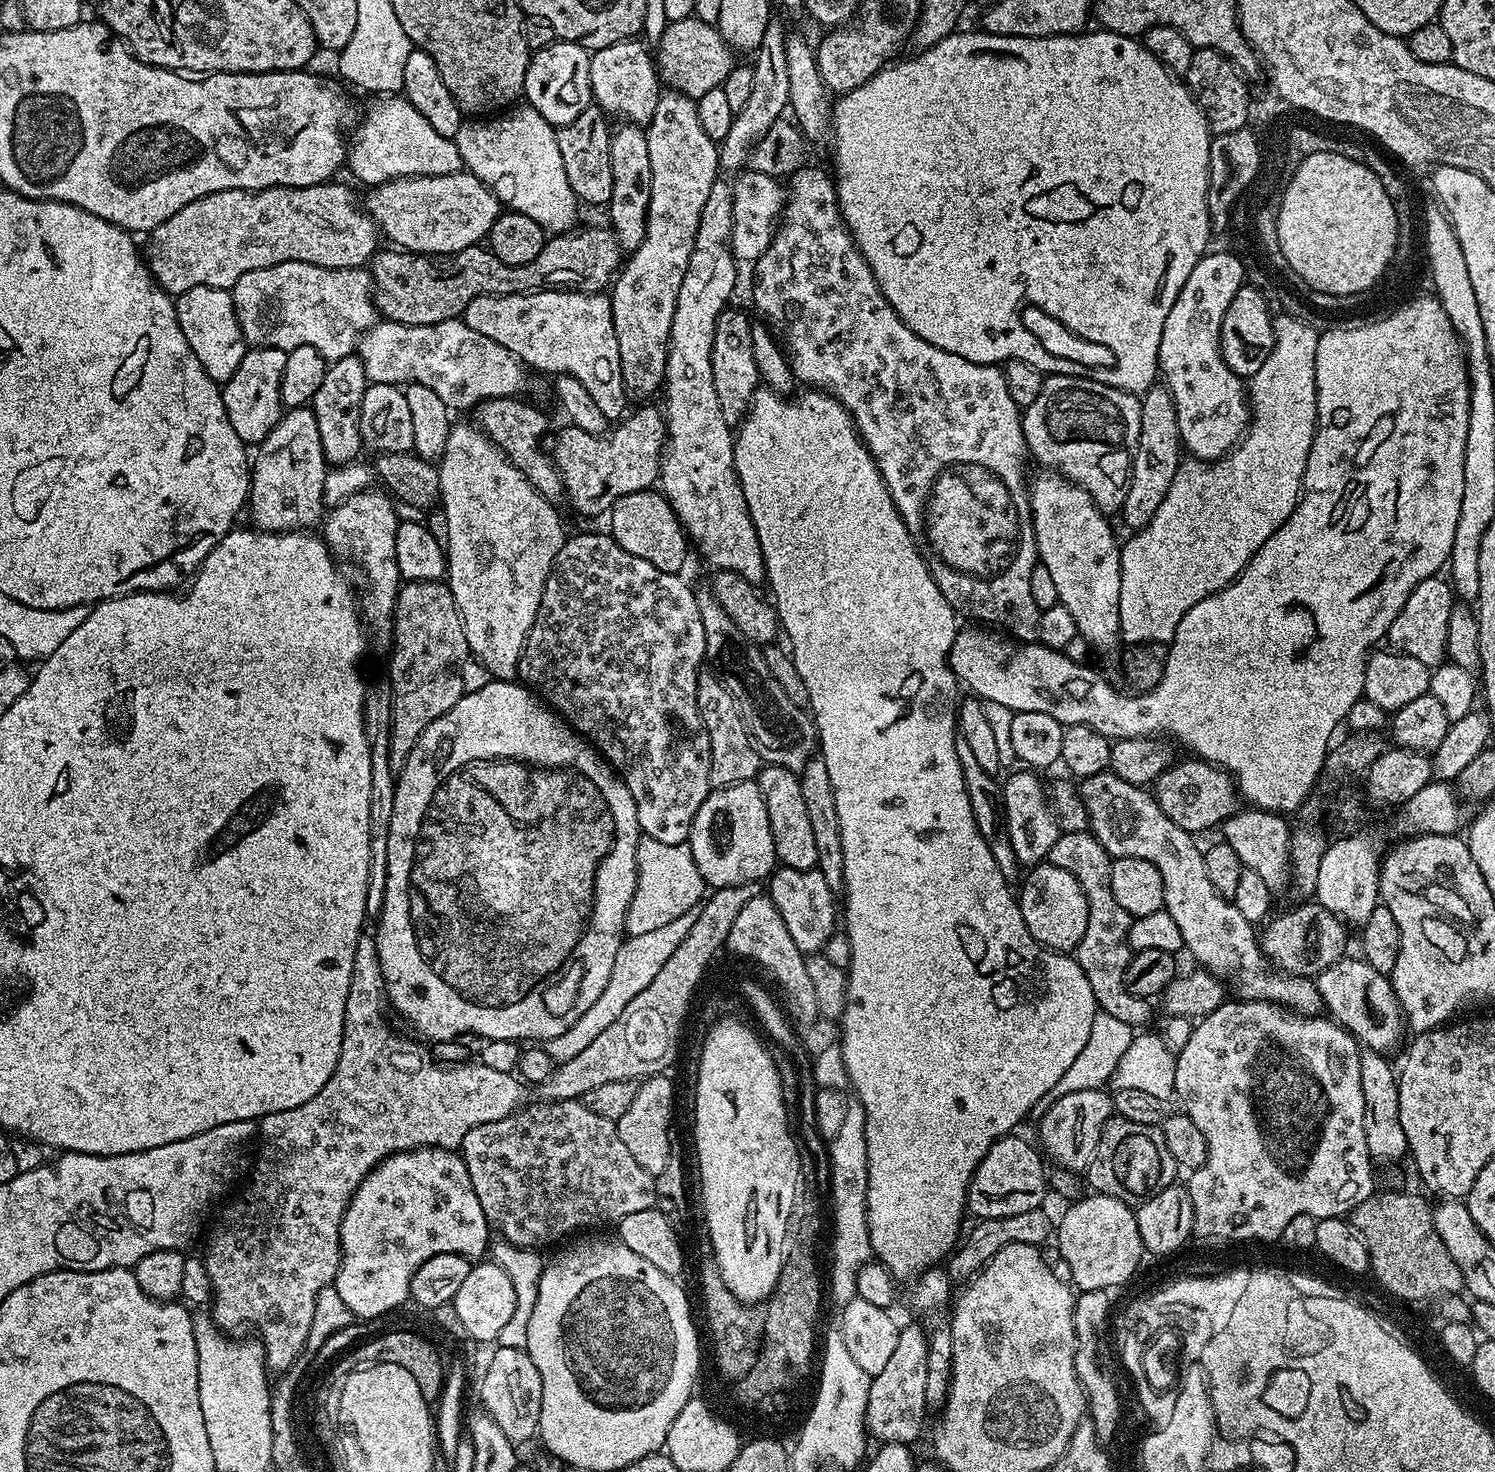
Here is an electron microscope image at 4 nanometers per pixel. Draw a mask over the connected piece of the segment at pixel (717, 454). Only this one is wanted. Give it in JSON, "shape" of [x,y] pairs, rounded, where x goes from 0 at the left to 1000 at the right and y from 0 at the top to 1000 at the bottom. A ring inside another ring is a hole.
{"shape":[[[480,121],[478,126],[475,126],[472,140],[470,140],[464,170],[459,181],[459,189],[456,189],[456,194],[454,196],[454,208],[451,208],[451,219],[448,221],[445,254],[443,262],[443,279],[447,295],[444,300],[444,308],[441,311],[440,329],[452,347],[460,367],[464,370],[465,374],[466,372],[471,377],[472,382],[477,383],[477,387],[490,389],[499,393],[499,395],[508,398],[512,394],[510,372],[507,371],[507,363],[504,360],[504,355],[500,349],[499,338],[496,336],[491,317],[491,293],[486,284],[483,284],[483,276],[478,265],[478,251],[475,251],[479,219],[482,213],[488,209],[489,204],[487,203],[492,196],[492,181],[494,177],[490,172],[490,128],[486,122]]]}

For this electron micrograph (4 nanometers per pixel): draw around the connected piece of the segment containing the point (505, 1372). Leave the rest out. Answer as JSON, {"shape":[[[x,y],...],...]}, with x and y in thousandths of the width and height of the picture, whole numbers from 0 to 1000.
{"shape":[[[332,915],[331,918],[324,929],[324,935],[321,938],[320,953],[341,980],[344,982],[349,982],[361,971],[363,933],[360,933],[360,928],[357,928],[355,920],[350,916]]]}

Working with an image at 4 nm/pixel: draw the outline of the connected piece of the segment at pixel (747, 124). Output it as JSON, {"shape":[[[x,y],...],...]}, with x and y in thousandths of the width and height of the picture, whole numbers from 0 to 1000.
{"shape":[[[521,13],[514,14],[512,18],[512,23],[510,23],[510,29],[506,32],[504,40],[506,44],[502,46],[503,50],[503,59],[502,67],[496,72],[496,75],[492,76],[491,83],[488,86],[488,91],[481,96],[482,113],[485,118],[492,118],[500,111],[500,106],[504,102],[504,99],[518,86],[519,82],[525,78],[528,73],[528,67],[528,50],[526,42],[526,19],[520,15]]]}

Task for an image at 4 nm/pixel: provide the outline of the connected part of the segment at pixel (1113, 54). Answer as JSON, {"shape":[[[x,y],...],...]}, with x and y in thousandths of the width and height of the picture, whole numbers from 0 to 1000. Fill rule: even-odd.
{"shape":[[[640,20],[633,26],[630,26],[630,29],[610,37],[613,38],[603,41],[603,43],[595,43],[589,46],[587,52],[583,52],[579,57],[572,60],[571,63],[564,63],[560,67],[562,69],[560,71],[559,69],[558,71],[558,90],[559,92],[562,92],[562,99],[559,101],[559,114],[562,116],[563,121],[565,122],[561,125],[561,138],[563,142],[565,151],[567,152],[567,157],[570,159],[570,163],[577,173],[579,178],[582,181],[593,205],[595,205],[595,208],[598,208],[598,211],[603,216],[603,219],[606,219],[606,221],[609,221],[609,224],[611,224],[611,227],[614,227],[614,230],[619,230],[619,232],[622,232],[622,235],[627,235],[627,238],[641,240],[641,243],[646,243],[646,246],[669,249],[676,245],[683,245],[684,246],[689,246],[694,251],[706,251],[713,255],[726,255],[728,258],[737,260],[740,262],[749,263],[751,266],[765,268],[771,263],[775,258],[775,235],[777,232],[777,221],[780,221],[780,213],[783,213],[783,208],[785,208],[785,202],[788,202],[791,194],[793,194],[793,189],[796,189],[796,183],[799,183],[801,178],[809,171],[808,162],[812,160],[811,149],[808,147],[808,113],[809,113],[809,99],[812,90],[808,86],[808,81],[806,80],[805,75],[803,74],[802,68],[798,67],[794,56],[789,53],[785,54],[776,39],[769,37],[769,34],[767,34],[761,25],[751,24],[738,20],[728,21],[725,20],[722,23],[716,24],[668,24],[658,20],[654,20],[654,22]],[[685,204],[688,204],[692,209],[696,209],[702,217],[707,217],[710,222],[715,223],[721,230],[728,231],[729,233],[739,236],[742,241],[746,242],[746,253],[741,247],[733,246],[724,247],[724,245],[719,245],[717,242],[706,242],[705,240],[700,239],[698,232],[685,221],[685,217],[682,215],[682,209],[684,208]]]}

